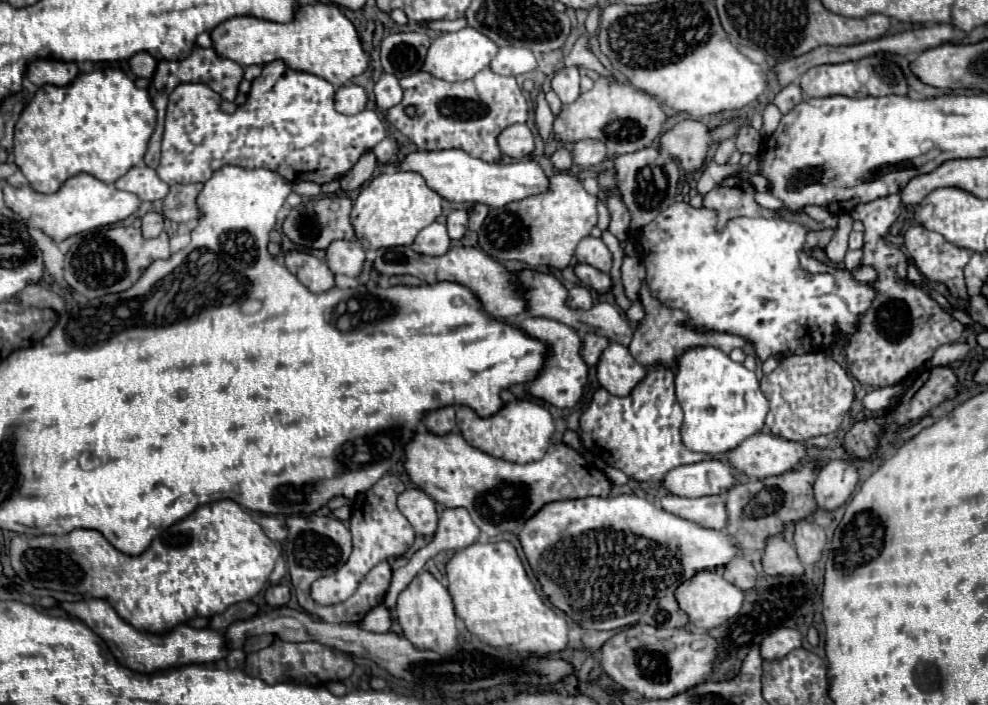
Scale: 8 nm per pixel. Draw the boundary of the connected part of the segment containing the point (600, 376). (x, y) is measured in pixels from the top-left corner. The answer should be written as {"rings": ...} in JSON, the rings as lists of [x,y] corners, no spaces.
{"rings":[[[611,342],[607,350],[603,350],[601,360],[597,364],[597,380],[599,384],[615,396],[627,396],[631,390],[647,376],[647,370],[635,362],[629,348]]]}

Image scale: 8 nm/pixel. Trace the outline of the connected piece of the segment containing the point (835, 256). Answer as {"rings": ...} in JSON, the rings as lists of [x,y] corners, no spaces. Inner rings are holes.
{"rings":[[[849,214],[845,216],[839,216],[839,224],[837,224],[837,230],[831,238],[831,242],[827,244],[827,256],[835,262],[841,262],[845,258],[845,252],[847,252],[847,238],[849,238],[849,232],[853,230],[853,218]]]}

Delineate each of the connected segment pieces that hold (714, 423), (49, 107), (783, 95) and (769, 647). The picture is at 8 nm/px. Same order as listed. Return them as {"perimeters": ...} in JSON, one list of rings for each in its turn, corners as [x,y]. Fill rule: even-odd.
{"perimeters":[[[[691,348],[679,358],[675,374],[675,392],[683,408],[683,444],[693,452],[709,456],[727,454],[745,438],[761,432],[769,402],[759,390],[755,372],[733,362],[717,348]]],[[[105,68],[93,72],[81,72],[67,86],[41,86],[33,100],[23,108],[15,124],[15,164],[29,180],[29,184],[43,194],[57,192],[61,184],[75,174],[91,174],[101,182],[115,182],[129,168],[143,162],[147,142],[155,130],[155,106],[145,88],[139,88],[123,70]]],[[[787,84],[785,88],[779,90],[779,94],[775,96],[773,104],[777,104],[777,108],[785,114],[785,112],[789,112],[793,106],[797,106],[801,100],[803,100],[801,86],[799,86],[799,84]]],[[[783,628],[783,630],[775,630],[775,634],[769,634],[763,642],[761,642],[761,656],[765,660],[777,660],[783,658],[785,654],[789,654],[791,650],[801,646],[801,634],[795,628]]]]}

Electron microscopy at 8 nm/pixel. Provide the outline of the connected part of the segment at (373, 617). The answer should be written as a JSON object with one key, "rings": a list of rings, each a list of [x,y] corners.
{"rings":[[[383,604],[375,606],[375,610],[371,610],[367,614],[367,618],[363,618],[363,622],[359,624],[359,628],[363,630],[389,630],[391,628],[391,614],[387,612],[387,608]]]}

